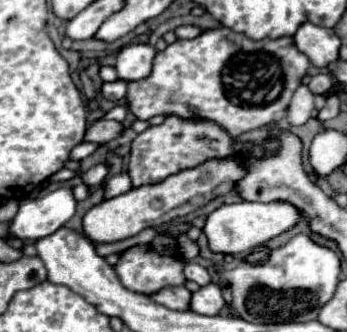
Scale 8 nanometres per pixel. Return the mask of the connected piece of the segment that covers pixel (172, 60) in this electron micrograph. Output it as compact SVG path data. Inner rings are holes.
M217 28L205 30L193 40L177 40L163 52L157 52L153 60L153 72L143 80L129 82L129 94L125 98L137 120L149 120L153 116L179 116L181 120L201 118L217 122L217 126L235 138L243 132L279 122L287 112L293 92L307 74L307 68L309 60L295 48L293 38L251 40L227 28Z

